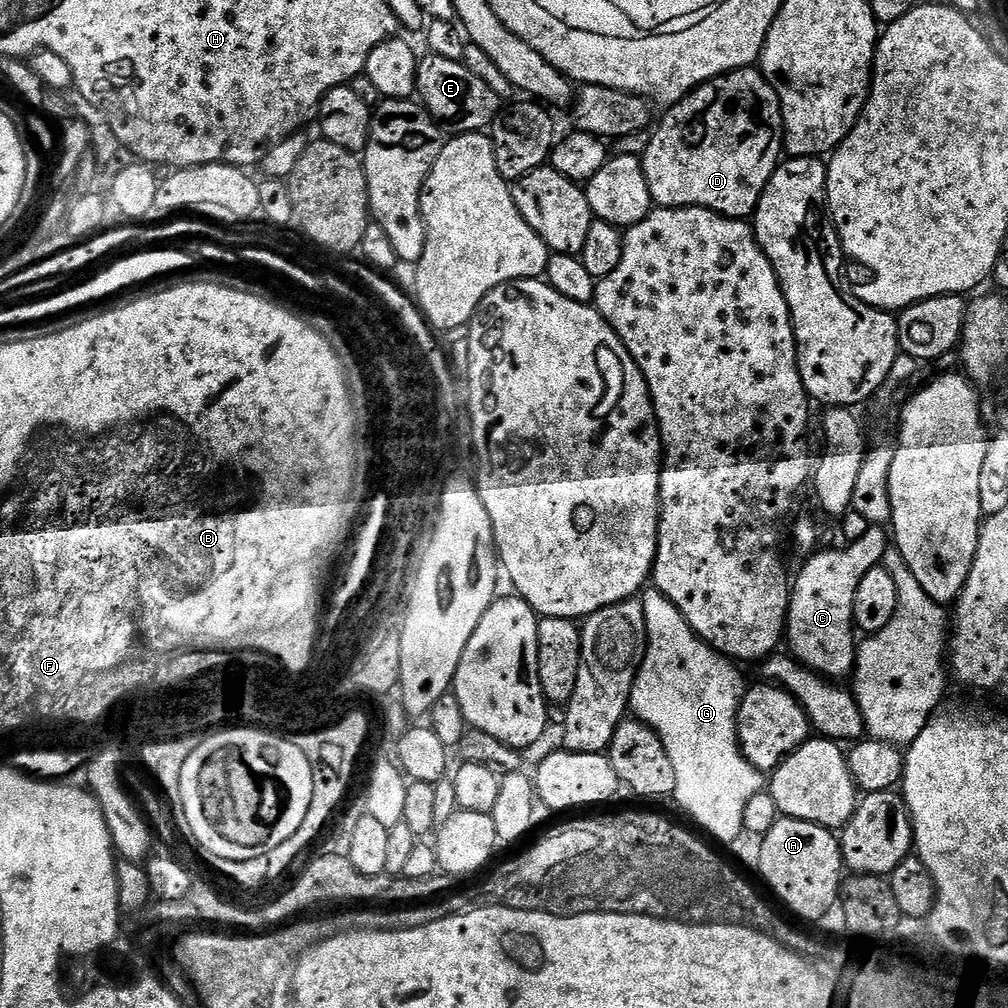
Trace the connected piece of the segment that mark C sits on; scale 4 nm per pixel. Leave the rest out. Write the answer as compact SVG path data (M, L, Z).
M870 526L866 534L862 534L862 538L844 546L848 548L817 551L805 559L809 560L801 566L800 573L794 576L794 583L790 588L786 625L786 644L792 647L791 655L805 668L836 682L843 681L843 676L853 675L858 632L852 615L858 582L862 582L862 578L866 578L870 570L881 567L889 546L889 533L883 527Z

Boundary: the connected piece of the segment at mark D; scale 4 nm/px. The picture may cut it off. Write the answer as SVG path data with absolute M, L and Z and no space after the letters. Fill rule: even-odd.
M759 67L739 68L715 76L696 89L683 101L682 108L700 113L689 120L676 116L669 124L657 127L652 132L649 148L642 155L653 201L662 208L709 208L735 220L751 217L784 152L784 109L774 86Z

